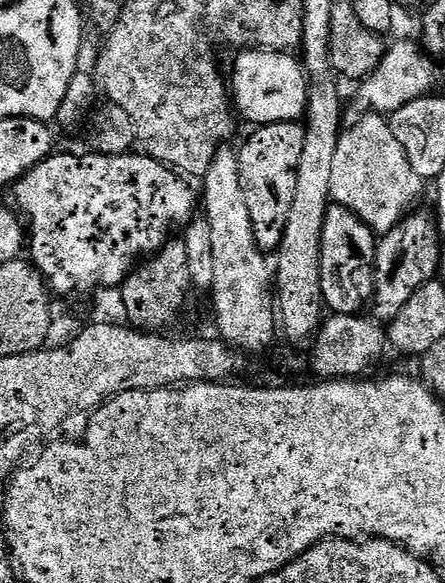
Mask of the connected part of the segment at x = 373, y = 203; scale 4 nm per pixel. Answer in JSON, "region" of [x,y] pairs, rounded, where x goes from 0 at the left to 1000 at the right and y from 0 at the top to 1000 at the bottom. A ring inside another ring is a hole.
{"region":[[[822,190],[811,197],[760,240],[742,334],[748,350],[771,352],[798,365],[843,401],[865,403],[937,353],[930,350],[948,331],[953,305],[926,293],[926,280],[917,280],[917,266],[908,266],[908,252],[899,252],[881,228],[874,206],[856,194]]]}

